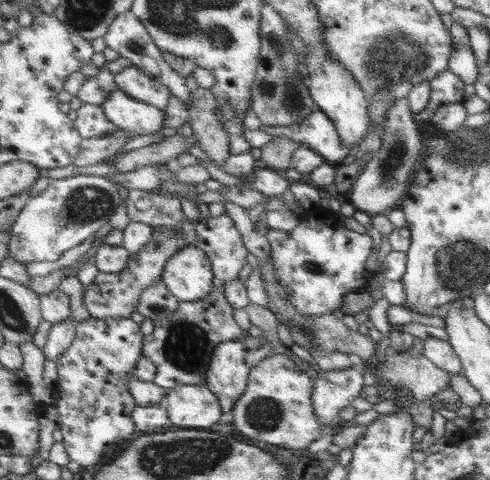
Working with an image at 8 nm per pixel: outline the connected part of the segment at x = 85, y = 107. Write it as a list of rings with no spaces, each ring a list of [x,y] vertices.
[[[83,103],[77,114],[75,121],[85,139],[101,137],[120,129],[108,118],[103,106]]]

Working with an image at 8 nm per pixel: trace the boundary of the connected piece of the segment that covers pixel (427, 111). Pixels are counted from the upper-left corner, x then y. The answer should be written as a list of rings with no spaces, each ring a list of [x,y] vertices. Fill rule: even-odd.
[[[444,70],[430,81],[430,103],[424,110],[414,114],[416,123],[431,121],[434,111],[442,105],[463,103],[465,99],[465,85],[456,74]]]

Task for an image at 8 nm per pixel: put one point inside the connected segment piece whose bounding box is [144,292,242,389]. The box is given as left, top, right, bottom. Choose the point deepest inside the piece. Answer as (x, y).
(182, 345)

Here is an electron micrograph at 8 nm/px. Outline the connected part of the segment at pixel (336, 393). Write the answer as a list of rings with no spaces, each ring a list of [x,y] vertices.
[[[351,366],[339,371],[312,372],[312,408],[315,415],[331,424],[337,421],[338,412],[361,396],[364,388],[360,366]]]

